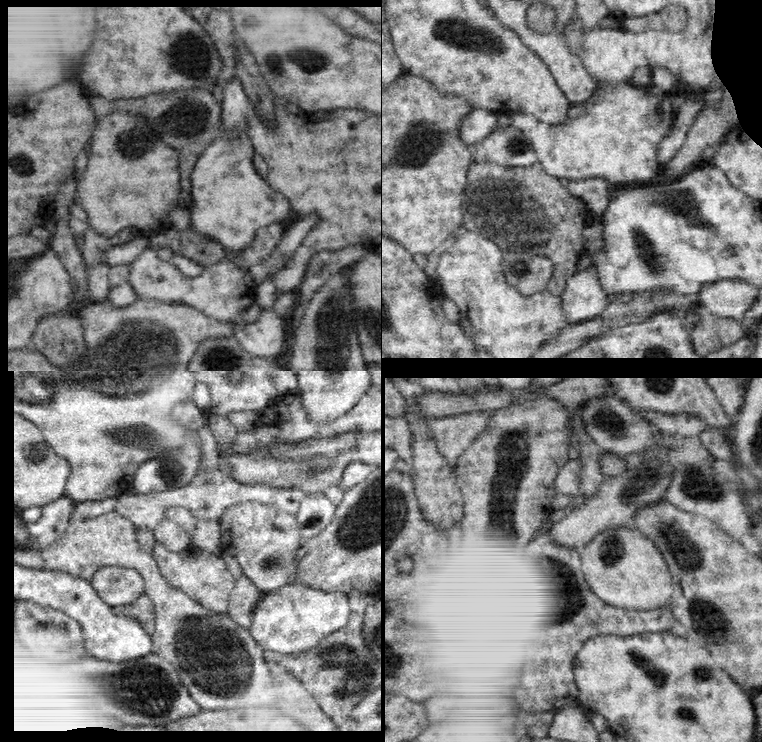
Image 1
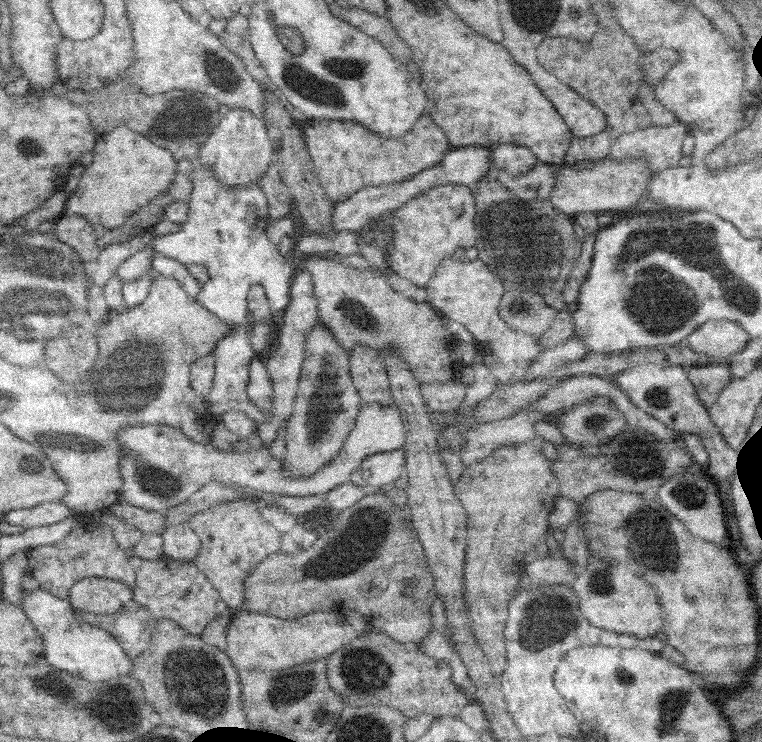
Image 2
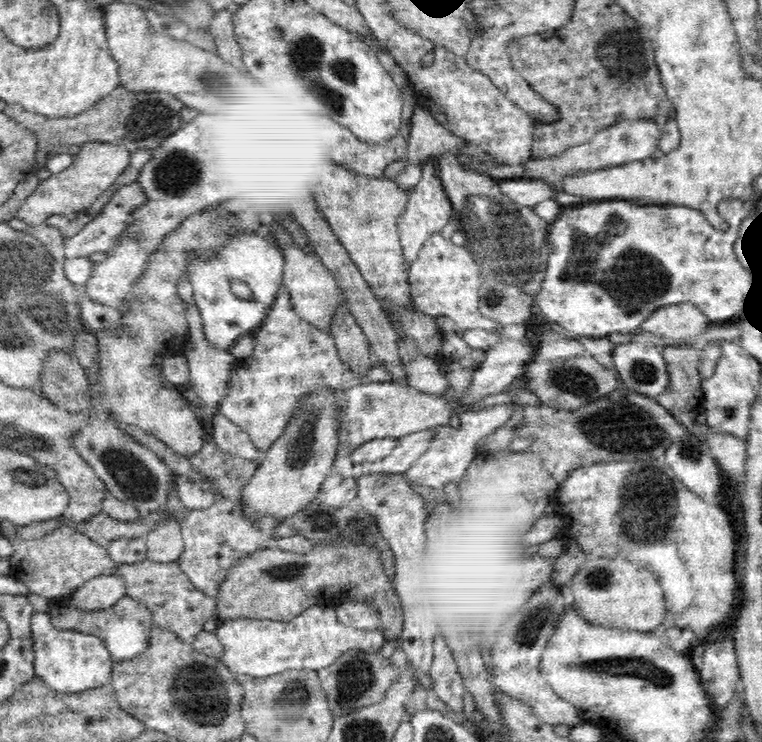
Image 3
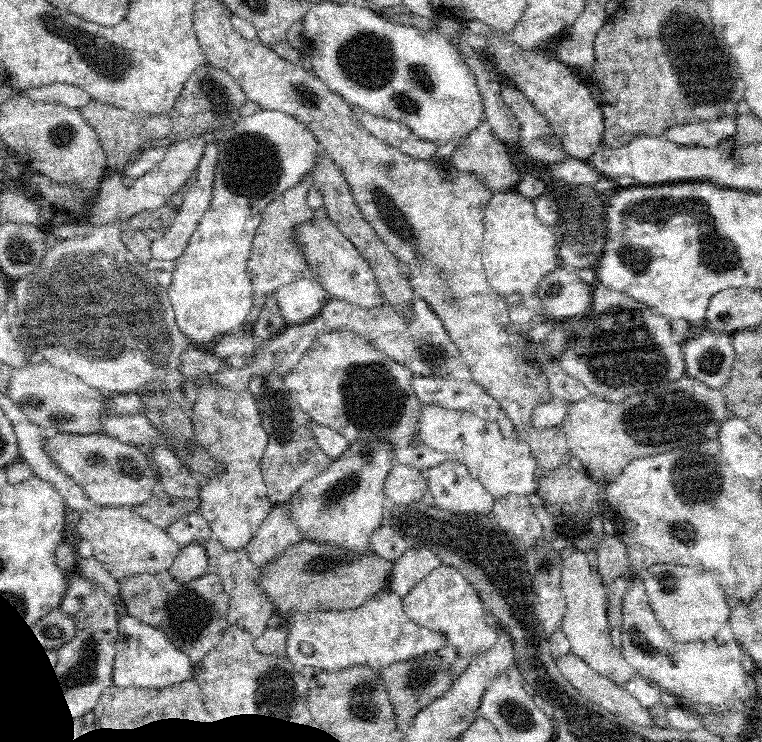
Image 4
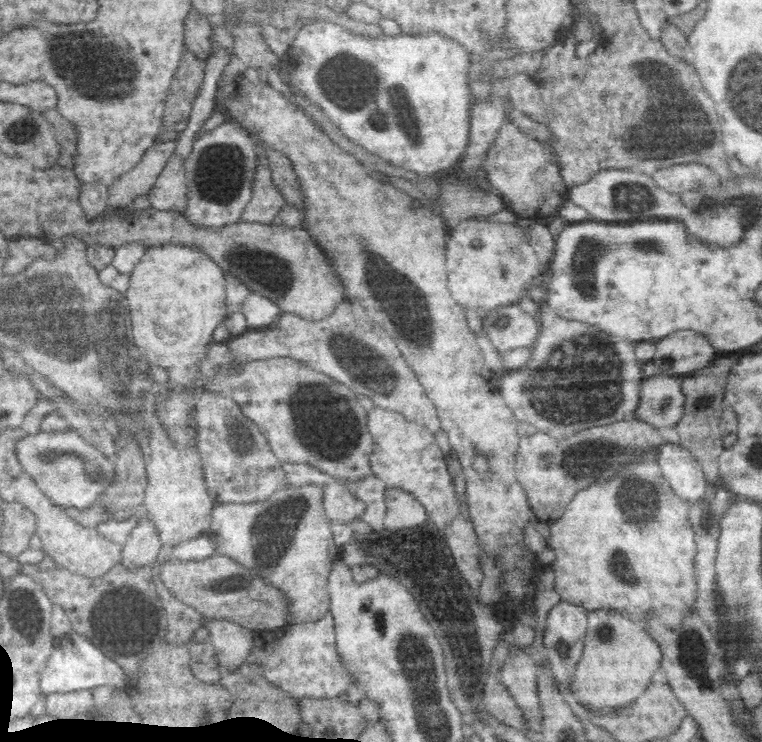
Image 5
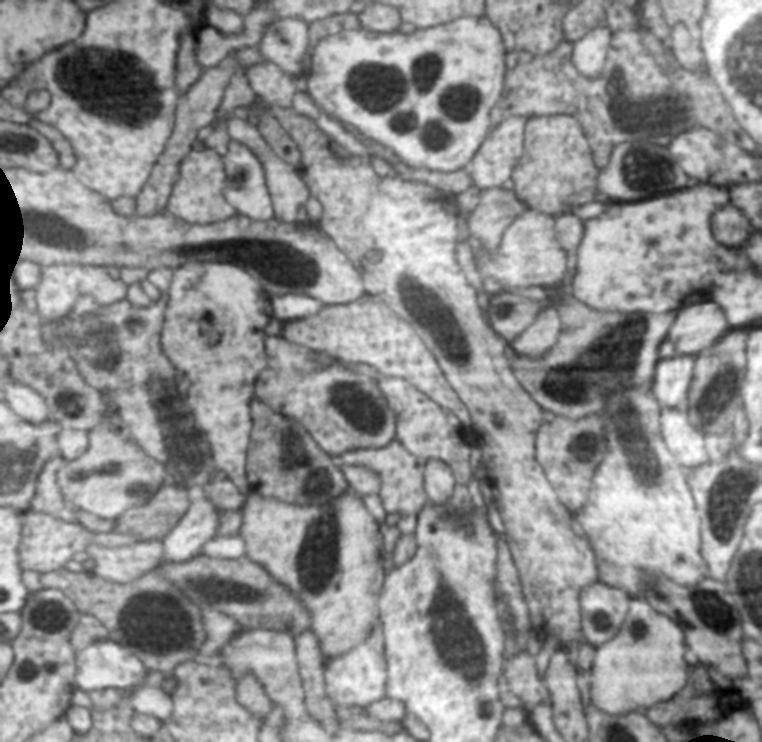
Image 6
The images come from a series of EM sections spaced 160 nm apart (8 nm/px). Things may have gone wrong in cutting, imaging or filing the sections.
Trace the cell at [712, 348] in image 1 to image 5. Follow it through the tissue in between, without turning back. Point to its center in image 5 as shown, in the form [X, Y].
[704, 391]

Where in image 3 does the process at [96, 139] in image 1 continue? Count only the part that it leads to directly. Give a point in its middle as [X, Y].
[67, 193]

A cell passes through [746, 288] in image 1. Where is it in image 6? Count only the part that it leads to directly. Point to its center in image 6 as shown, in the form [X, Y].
[695, 328]

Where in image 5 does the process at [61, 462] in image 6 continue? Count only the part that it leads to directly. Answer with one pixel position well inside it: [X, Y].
[82, 550]

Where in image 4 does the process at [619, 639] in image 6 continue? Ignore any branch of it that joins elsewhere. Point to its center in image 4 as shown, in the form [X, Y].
[690, 606]

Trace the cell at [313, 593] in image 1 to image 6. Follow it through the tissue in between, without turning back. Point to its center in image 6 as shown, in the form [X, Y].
[361, 678]

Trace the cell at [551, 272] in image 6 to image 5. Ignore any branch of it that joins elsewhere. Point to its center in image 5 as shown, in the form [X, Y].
[490, 264]

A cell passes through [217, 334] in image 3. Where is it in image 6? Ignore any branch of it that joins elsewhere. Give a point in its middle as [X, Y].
[287, 307]

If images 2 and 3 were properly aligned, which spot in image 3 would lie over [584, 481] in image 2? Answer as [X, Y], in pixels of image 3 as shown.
[587, 456]

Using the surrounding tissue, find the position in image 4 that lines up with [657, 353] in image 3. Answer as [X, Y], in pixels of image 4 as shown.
[731, 341]

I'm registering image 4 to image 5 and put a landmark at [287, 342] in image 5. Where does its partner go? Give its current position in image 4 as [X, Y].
[330, 327]

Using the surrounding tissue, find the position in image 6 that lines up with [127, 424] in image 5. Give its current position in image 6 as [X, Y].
[166, 431]

